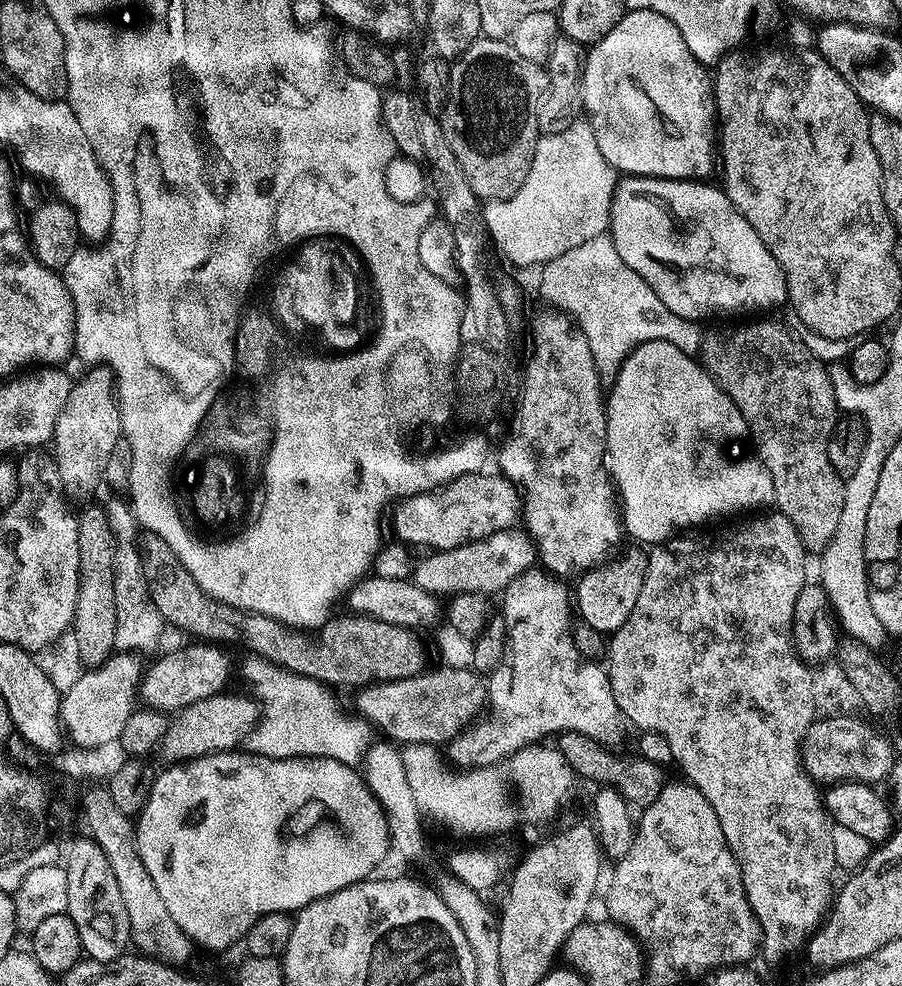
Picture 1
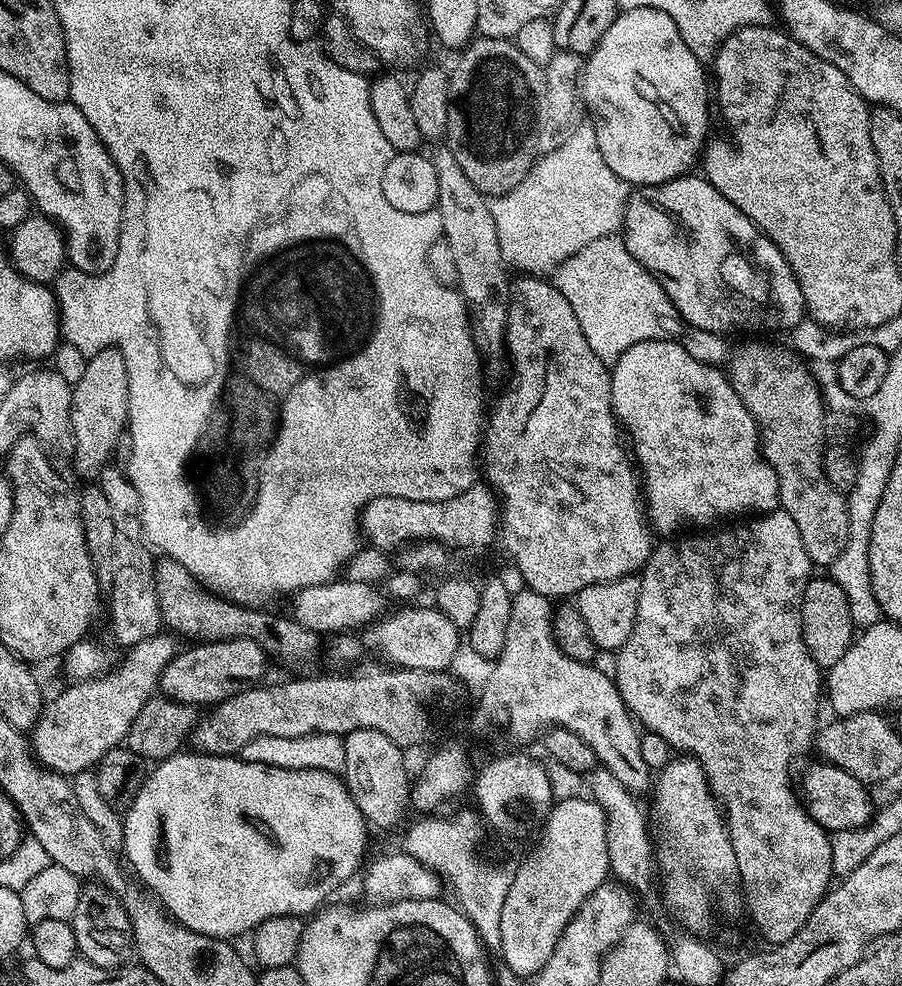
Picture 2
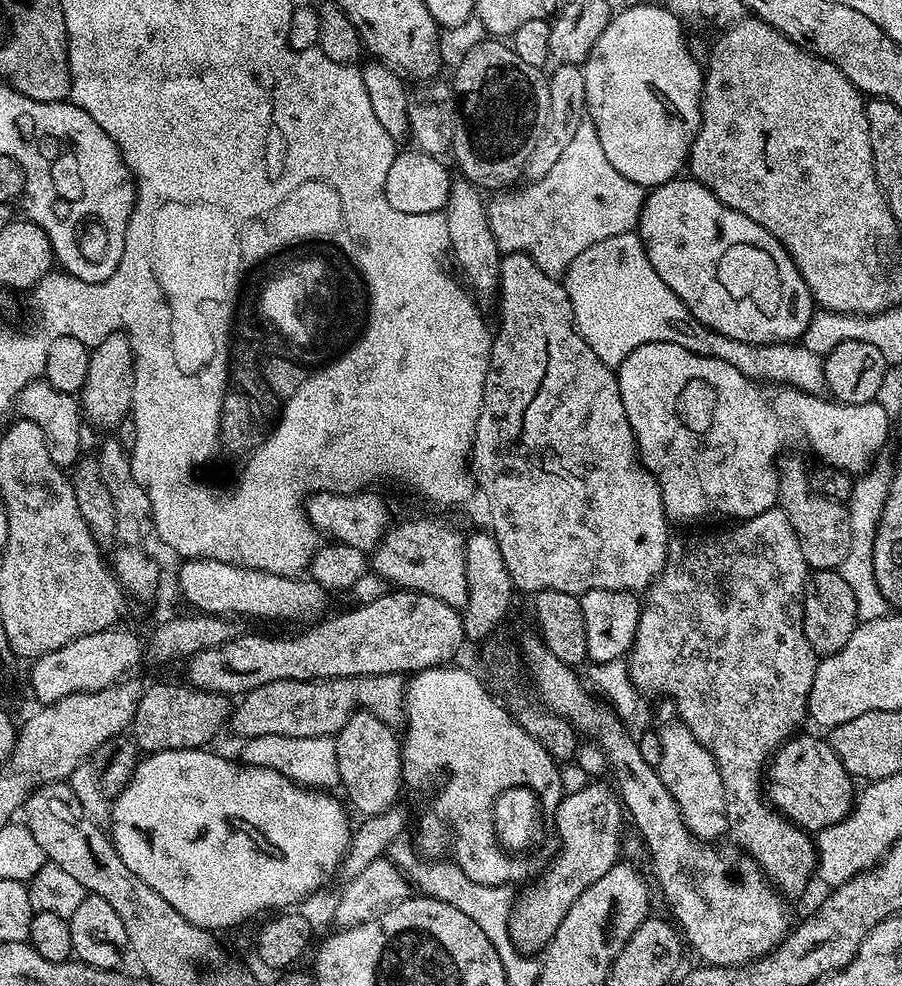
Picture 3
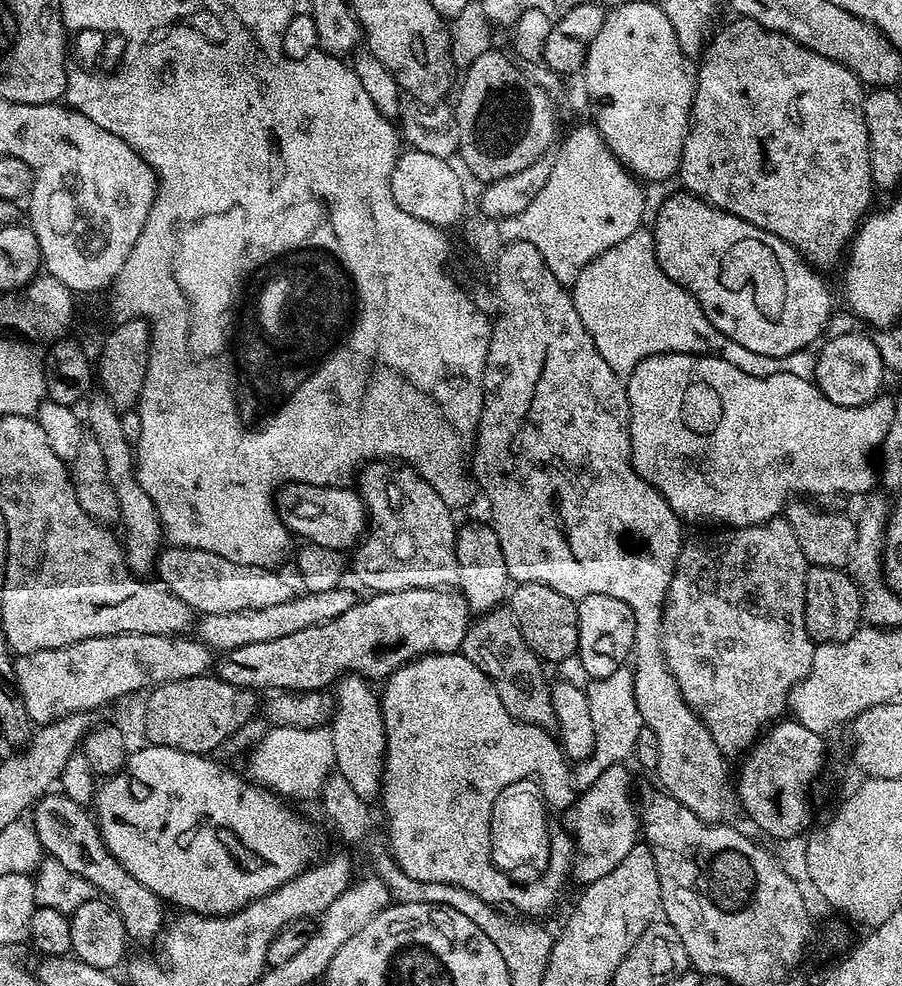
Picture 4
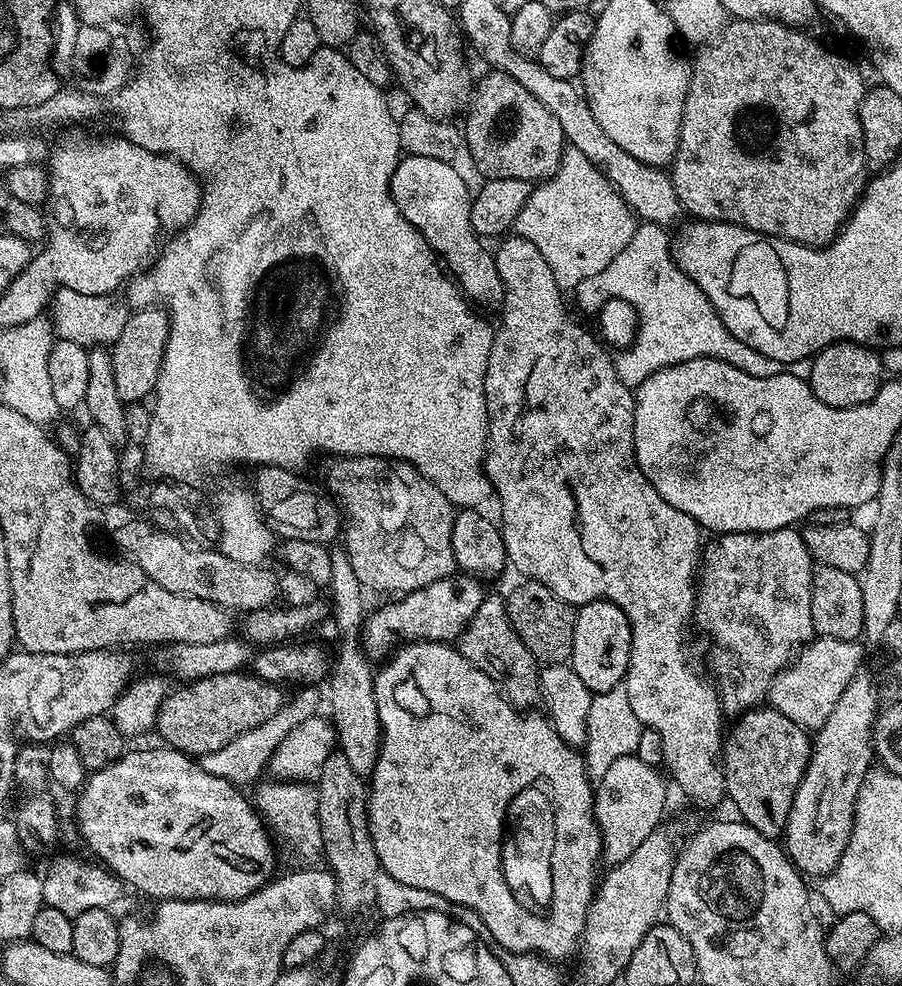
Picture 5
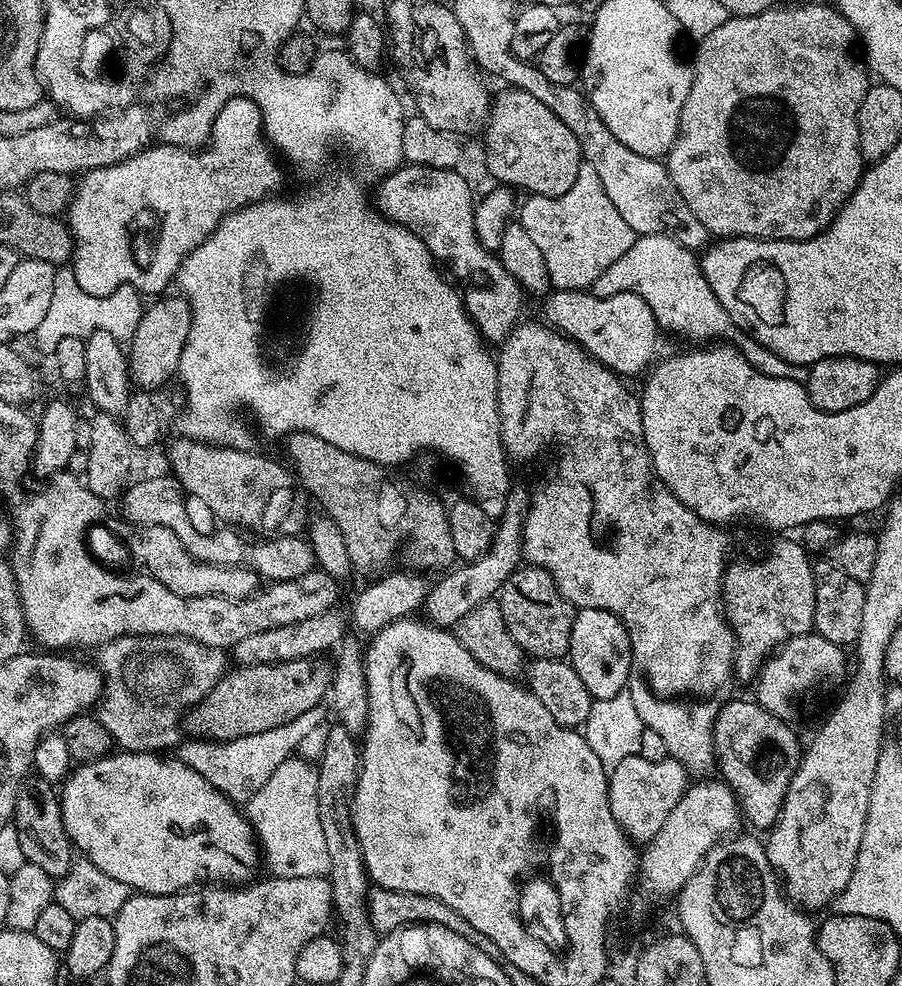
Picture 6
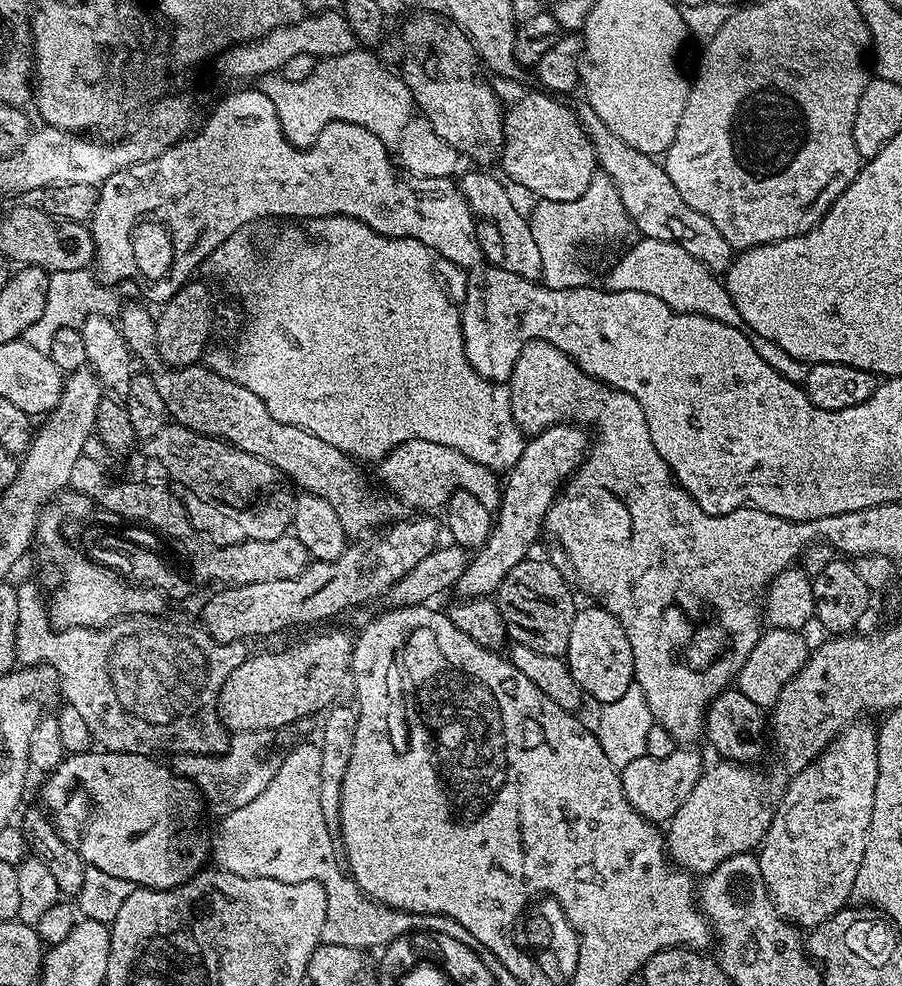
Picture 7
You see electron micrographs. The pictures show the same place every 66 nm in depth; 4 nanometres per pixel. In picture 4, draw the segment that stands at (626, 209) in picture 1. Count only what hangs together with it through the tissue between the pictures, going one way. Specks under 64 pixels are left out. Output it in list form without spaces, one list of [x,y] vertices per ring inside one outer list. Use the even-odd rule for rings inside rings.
[[[683,190],[677,192],[677,196],[670,197],[661,206],[660,213],[656,216],[656,225],[651,225],[650,228],[653,238],[656,240],[656,261],[662,266],[666,276],[674,278],[674,282],[678,282],[678,286],[685,288],[696,299],[698,306],[702,306],[706,318],[710,318],[710,322],[719,332],[726,334],[726,338],[734,338],[734,342],[746,346],[746,350],[754,350],[754,354],[766,354],[767,356],[789,356],[795,352],[811,349],[825,335],[826,329],[829,327],[829,320],[834,315],[832,292],[828,289],[827,282],[820,277],[823,275],[817,269],[811,267],[800,252],[794,250],[794,246],[790,246],[782,238],[778,238],[734,214],[723,212],[721,208],[716,208],[707,200],[699,200],[697,196]]]

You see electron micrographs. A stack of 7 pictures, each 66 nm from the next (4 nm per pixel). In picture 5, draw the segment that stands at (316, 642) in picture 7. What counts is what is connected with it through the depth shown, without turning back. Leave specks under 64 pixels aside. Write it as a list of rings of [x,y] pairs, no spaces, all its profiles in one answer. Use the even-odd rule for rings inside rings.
[[[247,671],[231,672],[230,674],[214,674],[210,678],[193,680],[181,683],[174,692],[169,691],[165,695],[162,706],[156,715],[155,731],[165,745],[176,749],[177,752],[185,752],[190,757],[199,758],[210,754],[210,750],[222,750],[226,742],[234,742],[238,734],[246,734],[246,730],[254,730],[254,726],[262,726],[266,718],[274,718],[280,708],[285,707],[286,696],[282,693],[281,685],[267,684],[265,680],[259,680],[256,675]]]

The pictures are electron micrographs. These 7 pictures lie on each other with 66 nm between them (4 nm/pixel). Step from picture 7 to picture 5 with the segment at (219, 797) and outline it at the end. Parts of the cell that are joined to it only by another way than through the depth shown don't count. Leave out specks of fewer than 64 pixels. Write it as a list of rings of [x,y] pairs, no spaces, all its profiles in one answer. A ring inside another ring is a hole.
[[[304,686],[297,692],[300,693],[293,700],[291,697],[290,703],[280,708],[278,714],[274,714],[274,718],[266,718],[262,726],[254,726],[254,730],[246,730],[246,734],[238,734],[238,738],[234,738],[234,742],[226,742],[222,750],[210,750],[210,754],[199,757],[198,762],[202,770],[214,774],[216,778],[226,778],[226,782],[237,786],[252,783],[255,785],[261,779],[259,776],[271,765],[274,750],[278,750],[282,738],[286,738],[286,734],[290,734],[290,730],[294,730],[302,722],[317,715],[319,708],[316,707],[320,704],[320,698],[322,702],[321,689],[316,686]]]

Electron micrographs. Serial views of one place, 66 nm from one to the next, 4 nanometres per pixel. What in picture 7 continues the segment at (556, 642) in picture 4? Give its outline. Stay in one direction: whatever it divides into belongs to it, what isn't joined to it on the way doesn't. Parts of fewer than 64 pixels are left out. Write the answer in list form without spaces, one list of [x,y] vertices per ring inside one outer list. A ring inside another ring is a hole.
[[[529,558],[518,562],[518,566],[502,578],[494,599],[508,635],[515,643],[530,646],[530,650],[538,650],[538,654],[567,657],[578,603],[572,597],[567,578],[550,561]]]

